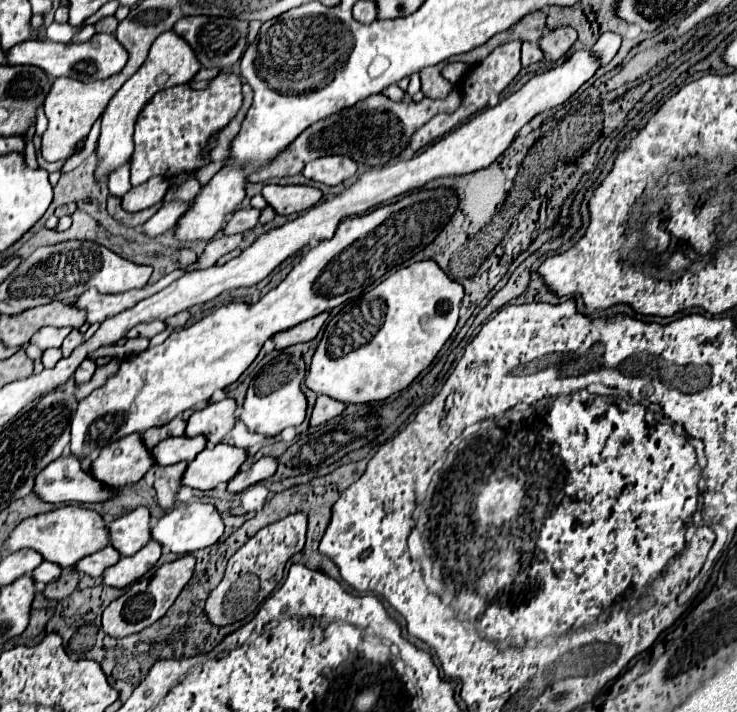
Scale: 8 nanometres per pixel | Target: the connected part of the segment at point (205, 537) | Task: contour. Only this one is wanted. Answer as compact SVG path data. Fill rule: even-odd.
M204 502L174 506L170 512L166 512L160 520L152 524L152 538L160 542L166 550L176 552L176 554L208 548L216 544L222 534L224 534L224 520L220 512L212 504L204 504Z

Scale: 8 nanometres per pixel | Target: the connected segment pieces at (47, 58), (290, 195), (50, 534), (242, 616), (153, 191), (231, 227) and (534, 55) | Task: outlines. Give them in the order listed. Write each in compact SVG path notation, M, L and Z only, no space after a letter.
M96 34L88 42L68 42L68 44L54 44L48 40L26 40L24 44L16 44L12 52L4 52L8 64L32 64L44 68L44 72L52 78L68 76L80 82L94 82L108 78L120 72L128 60L128 52L116 40L114 34Z
M266 184L262 188L262 196L278 214L288 216L312 208L322 198L322 192L314 186L304 186L304 184L294 184L294 186Z
M62 506L36 518L26 518L24 524L18 524L16 530L10 534L6 546L10 552L16 552L20 548L34 548L44 556L44 560L56 562L62 568L70 568L84 556L110 546L110 540L108 540L108 526L104 526L100 514L80 506Z
M290 514L284 520L268 524L256 536L252 536L230 560L224 572L222 582L212 590L206 600L206 616L216 626L226 626L238 620L246 620L252 616L262 602L272 594L272 590L280 584L284 566L304 548L306 542L306 514Z
M154 176L152 180L146 180L140 186L134 186L122 196L122 206L130 212L138 212L144 208L150 208L158 202L162 202L166 190L170 186L170 180L164 176Z
M240 208L230 218L230 222L226 224L224 234L230 236L230 234L238 234L238 232L252 230L258 224L258 218L260 218L260 210L256 210L256 208Z
M524 42L522 44L522 68L528 68L530 64L536 64L544 58L544 52L540 50L538 44L530 44L530 42Z

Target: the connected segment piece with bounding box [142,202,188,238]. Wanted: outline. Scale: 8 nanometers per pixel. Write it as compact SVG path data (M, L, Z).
M170 202L170 204L164 204L148 222L142 224L142 234L150 236L150 238L156 238L156 236L164 234L166 230L174 228L176 220L180 218L180 214L184 214L186 208L188 208L186 202Z

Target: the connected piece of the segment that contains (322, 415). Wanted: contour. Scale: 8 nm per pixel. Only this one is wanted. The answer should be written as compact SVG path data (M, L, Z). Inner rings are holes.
M318 396L316 404L314 404L314 410L312 410L310 426L318 426L318 424L324 424L324 422L340 416L344 412L344 408L346 408L344 402L332 400L330 396Z

